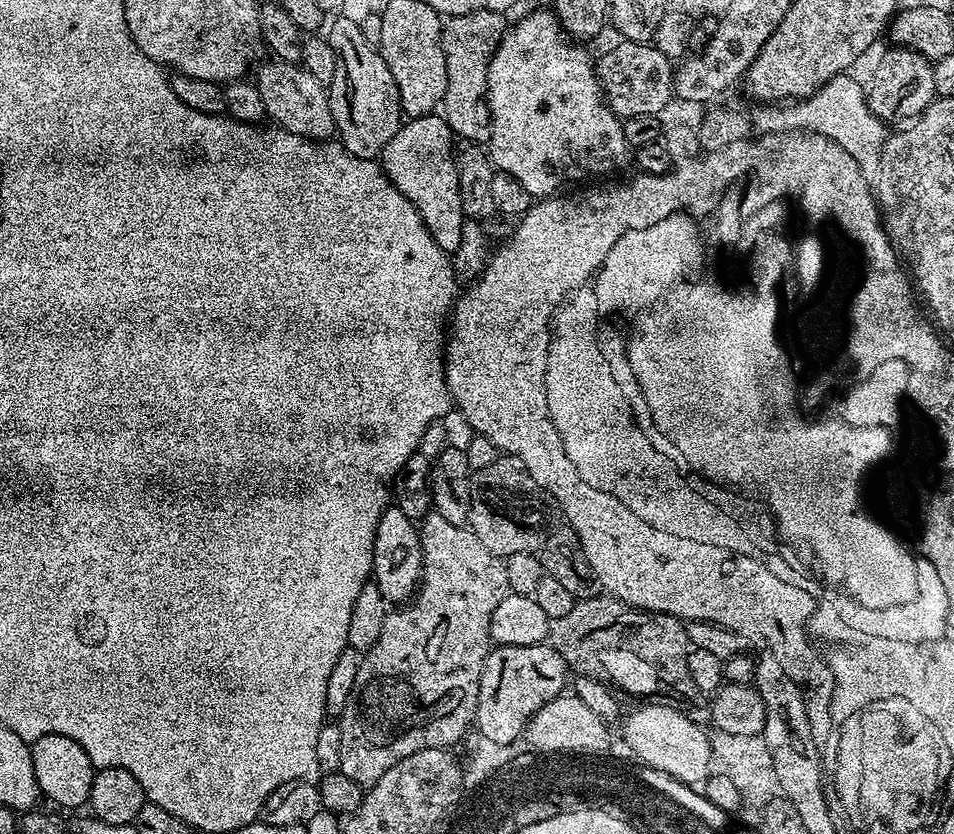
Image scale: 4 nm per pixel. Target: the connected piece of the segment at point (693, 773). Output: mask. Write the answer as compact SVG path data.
M648 702L645 704L648 704L645 708L631 709L627 713L629 717L628 740L631 740L632 747L636 748L636 754L640 753L640 757L646 765L654 770L662 770L666 774L678 778L684 784L691 784L693 786L703 785L712 772L712 741L709 733L704 733L690 717L683 716L679 712L679 710L681 711L679 707L673 706L671 703Z

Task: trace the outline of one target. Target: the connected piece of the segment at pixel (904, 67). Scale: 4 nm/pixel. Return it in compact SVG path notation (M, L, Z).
M896 46L889 49L877 62L870 78L870 86L868 84L866 88L871 112L886 124L915 119L936 98L933 63L912 49L901 49Z

